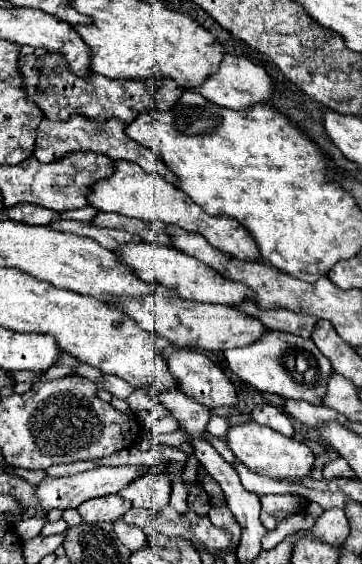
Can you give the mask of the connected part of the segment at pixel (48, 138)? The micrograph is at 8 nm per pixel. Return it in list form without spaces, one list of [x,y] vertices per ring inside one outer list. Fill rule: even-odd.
[[[73,115],[69,121],[63,121],[63,123],[49,121],[49,119],[41,121],[41,125],[37,127],[37,141],[35,141],[35,153],[33,153],[41,163],[59,161],[65,155],[71,155],[75,151],[93,151],[93,153],[107,155],[107,157],[111,157],[115,161],[137,163],[137,165],[141,165],[149,173],[163,175],[173,185],[179,183],[175,173],[171,173],[167,169],[167,165],[163,163],[163,159],[155,151],[151,151],[151,149],[135,143],[131,137],[127,137],[125,123],[119,123],[119,119],[111,119],[107,123],[95,123],[91,119],[79,119],[79,115]]]

